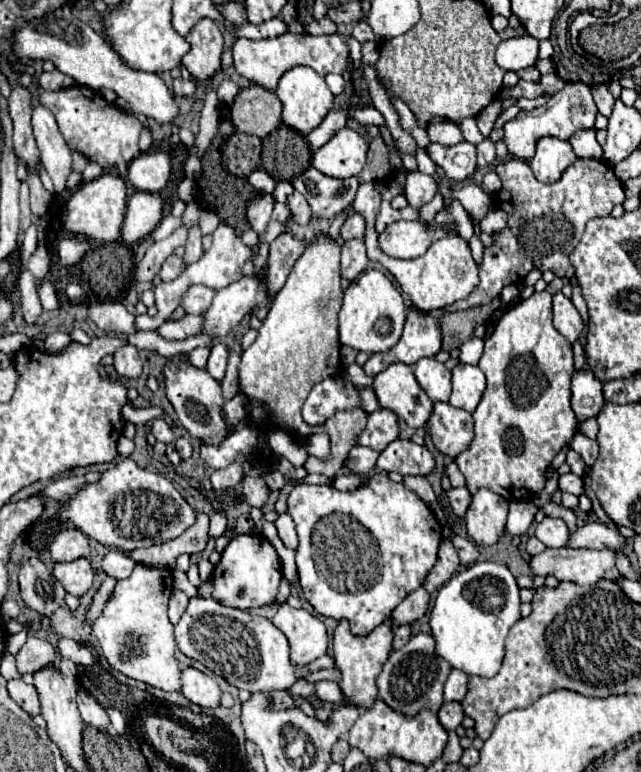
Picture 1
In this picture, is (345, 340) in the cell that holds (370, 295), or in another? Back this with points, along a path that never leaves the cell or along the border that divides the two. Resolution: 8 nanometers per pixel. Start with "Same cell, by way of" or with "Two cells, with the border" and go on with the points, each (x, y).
Same cell, by way of (350, 340)

